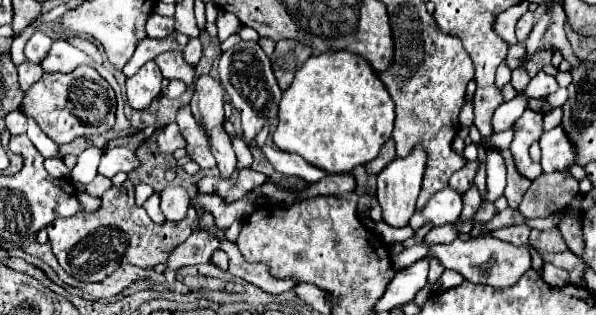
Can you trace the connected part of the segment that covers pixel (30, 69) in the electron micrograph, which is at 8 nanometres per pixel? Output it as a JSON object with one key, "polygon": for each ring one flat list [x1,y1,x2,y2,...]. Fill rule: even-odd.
{"polygon":[[28,61,23,62,17,67,20,88,26,92,35,82,37,82,43,72,39,64]]}

